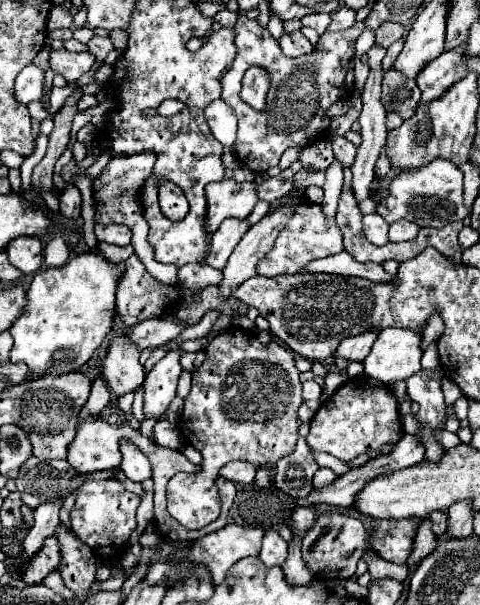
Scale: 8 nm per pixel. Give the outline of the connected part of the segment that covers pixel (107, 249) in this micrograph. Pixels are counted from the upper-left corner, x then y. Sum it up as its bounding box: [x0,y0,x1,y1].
[98,242,134,264]

